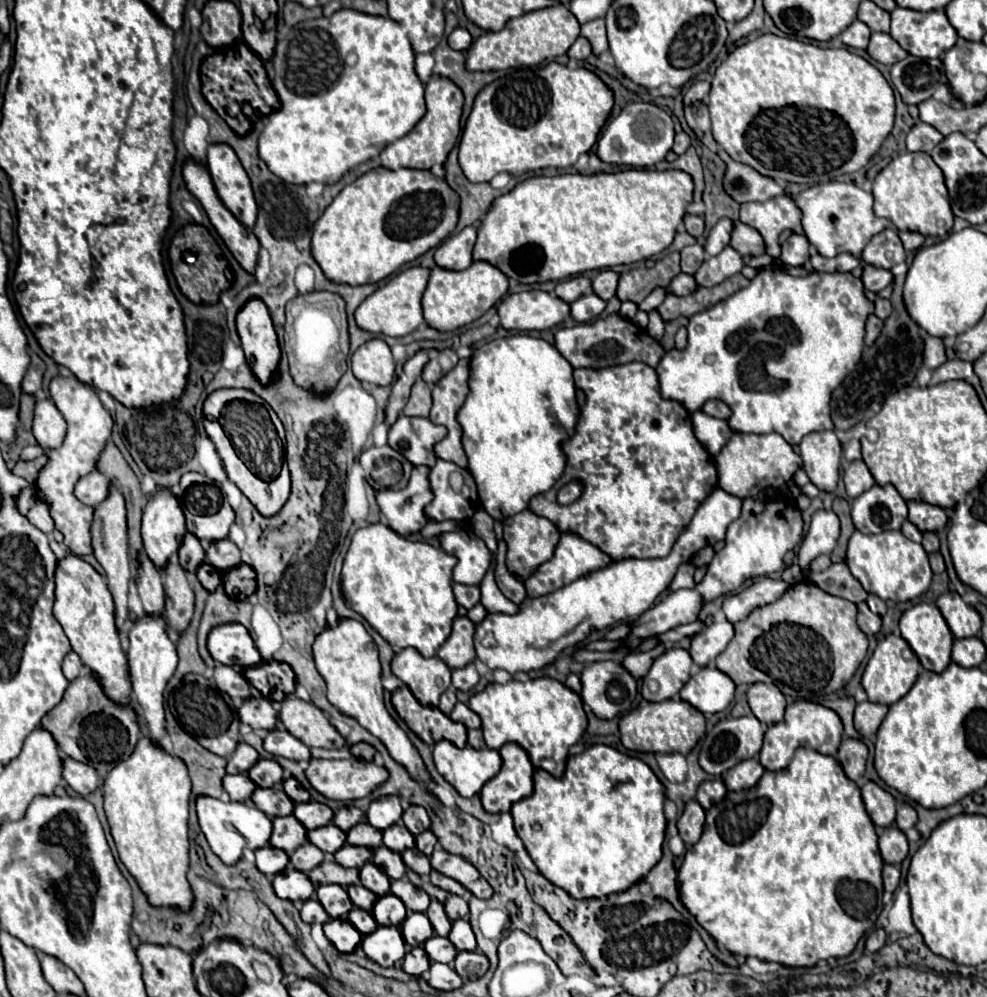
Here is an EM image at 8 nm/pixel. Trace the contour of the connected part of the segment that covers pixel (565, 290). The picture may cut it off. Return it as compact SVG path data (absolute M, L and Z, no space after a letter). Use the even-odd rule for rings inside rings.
M572 277L572 279L566 279L566 281L560 281L554 289L554 293L566 301L566 303L572 303L576 301L578 297L586 295L592 291L592 285L590 285L590 279L586 277Z

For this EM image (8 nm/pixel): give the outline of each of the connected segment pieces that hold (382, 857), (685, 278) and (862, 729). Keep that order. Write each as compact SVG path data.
M380 845L380 847L376 847L376 849L372 851L372 863L374 863L380 871L384 871L390 879L400 879L400 877L404 877L404 873L406 873L406 867L404 867L400 855L398 855L396 851L384 847L384 845Z
M680 273L672 283L670 287L666 287L668 293L674 293L674 295L690 295L698 289L698 283L694 279L694 275L688 275L688 273Z
M872 701L858 703L856 711L854 711L856 731L866 739L874 739L882 719L886 717L886 711L888 711L888 705L880 705L880 703L872 703Z

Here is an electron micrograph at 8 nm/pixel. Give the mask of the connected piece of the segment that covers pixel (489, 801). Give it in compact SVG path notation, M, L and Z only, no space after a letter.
M506 743L500 749L502 769L500 773L484 783L480 791L482 807L488 813L504 813L510 811L512 803L532 795L532 773L534 767L526 755L526 751L516 743Z

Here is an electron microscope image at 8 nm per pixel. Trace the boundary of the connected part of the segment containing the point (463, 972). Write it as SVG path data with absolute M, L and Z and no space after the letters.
M458 951L456 959L454 959L454 967L456 973L462 979L478 979L488 971L488 959L482 953L472 953L472 951Z

